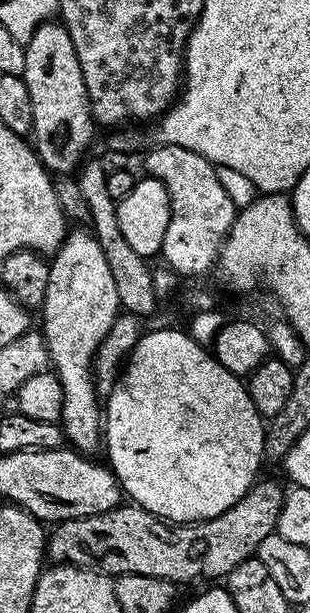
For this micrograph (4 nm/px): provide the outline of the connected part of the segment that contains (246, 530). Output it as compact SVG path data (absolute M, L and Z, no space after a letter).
M261 478L259 481L252 484L252 488L249 489L246 494L241 497L236 504L230 509L226 509L226 513L222 513L218 517L213 519L203 519L200 523L169 523L166 519L160 519L154 513L150 513L146 509L137 507L135 505L121 505L116 507L112 511L106 513L98 513L97 515L87 515L81 519L68 519L64 523L55 524L53 533L51 532L50 538L46 543L46 555L53 564L56 565L71 565L74 567L93 567L95 570L103 571L105 575L111 575L113 577L118 575L141 575L142 577L158 577L159 579L165 579L171 583L177 585L183 585L183 583L192 583L195 579L220 579L223 580L234 569L234 565L242 565L242 561L253 558L258 549L258 545L262 545L262 541L266 541L266 537L270 537L275 532L278 525L278 513L282 513L282 501L284 500L285 488L279 487L272 479Z

